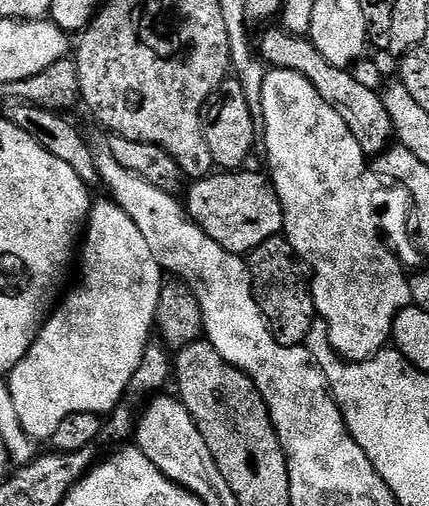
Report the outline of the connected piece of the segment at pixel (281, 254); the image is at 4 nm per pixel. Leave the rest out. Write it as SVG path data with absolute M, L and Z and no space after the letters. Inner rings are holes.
M276 237L257 245L246 256L255 301L267 327L282 347L297 347L307 342L307 334L317 322L315 298L311 292L308 268L286 237Z

